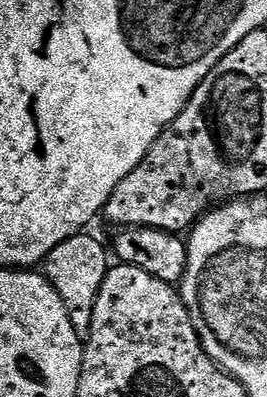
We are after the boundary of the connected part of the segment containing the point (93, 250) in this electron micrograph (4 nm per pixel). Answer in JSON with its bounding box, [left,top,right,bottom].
[44,232,112,340]

